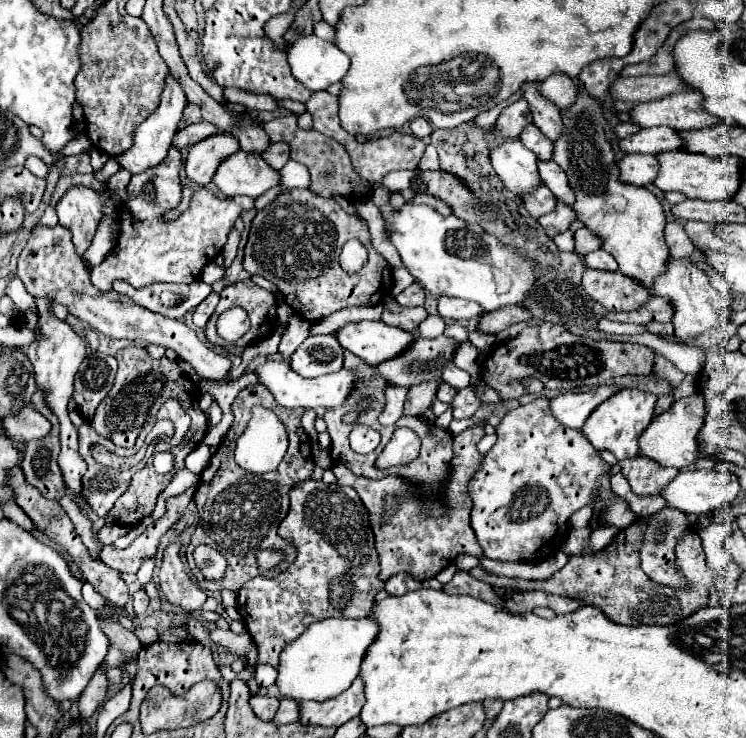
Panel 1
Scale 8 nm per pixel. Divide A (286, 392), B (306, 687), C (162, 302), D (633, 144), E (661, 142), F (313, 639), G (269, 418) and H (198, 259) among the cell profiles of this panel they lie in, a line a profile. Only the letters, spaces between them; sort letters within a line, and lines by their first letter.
A
B F
C
D E
G
H

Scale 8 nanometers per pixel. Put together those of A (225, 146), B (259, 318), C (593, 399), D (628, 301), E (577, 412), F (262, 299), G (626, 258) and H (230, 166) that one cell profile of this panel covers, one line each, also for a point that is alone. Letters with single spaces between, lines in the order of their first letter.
A
B F
C E
D
G
H

